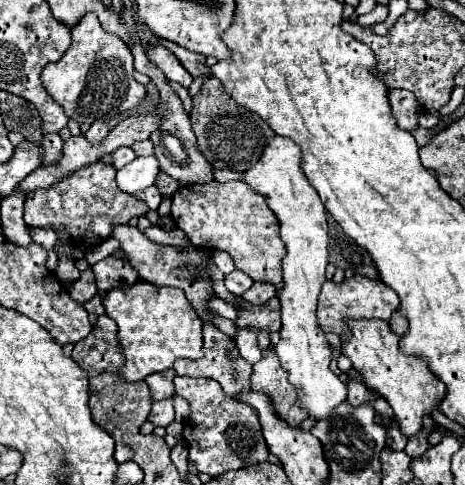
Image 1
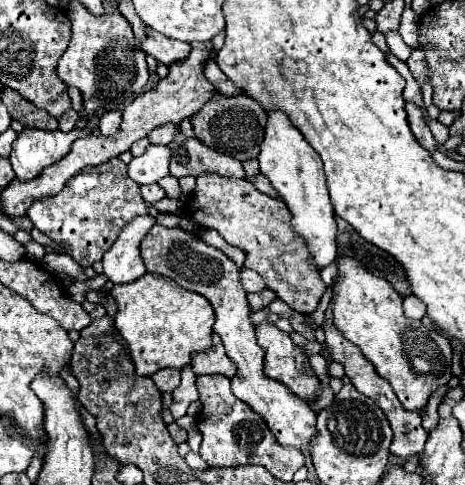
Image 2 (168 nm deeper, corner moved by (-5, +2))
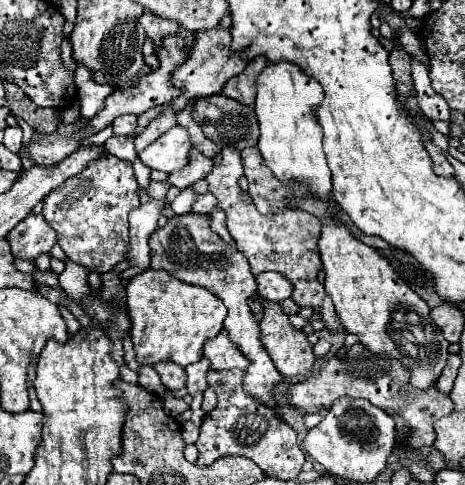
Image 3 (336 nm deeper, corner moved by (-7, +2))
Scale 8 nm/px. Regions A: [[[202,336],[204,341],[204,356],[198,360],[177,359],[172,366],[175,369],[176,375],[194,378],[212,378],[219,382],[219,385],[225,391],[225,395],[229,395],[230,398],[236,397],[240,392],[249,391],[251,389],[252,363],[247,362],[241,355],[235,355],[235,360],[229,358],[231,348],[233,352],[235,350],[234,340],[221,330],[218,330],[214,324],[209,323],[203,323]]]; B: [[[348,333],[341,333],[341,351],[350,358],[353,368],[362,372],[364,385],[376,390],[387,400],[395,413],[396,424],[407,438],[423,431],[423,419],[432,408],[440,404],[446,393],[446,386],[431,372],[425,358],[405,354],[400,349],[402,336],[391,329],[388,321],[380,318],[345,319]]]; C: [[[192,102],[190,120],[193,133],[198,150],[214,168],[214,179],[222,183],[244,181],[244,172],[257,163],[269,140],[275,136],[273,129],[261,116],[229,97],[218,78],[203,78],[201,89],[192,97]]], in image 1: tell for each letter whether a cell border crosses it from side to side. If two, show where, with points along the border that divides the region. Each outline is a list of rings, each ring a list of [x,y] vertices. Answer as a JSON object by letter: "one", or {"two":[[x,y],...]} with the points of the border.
{"A":"one","B":"one","C":{"two":[[214,169],[236,170],[243,173]]}}

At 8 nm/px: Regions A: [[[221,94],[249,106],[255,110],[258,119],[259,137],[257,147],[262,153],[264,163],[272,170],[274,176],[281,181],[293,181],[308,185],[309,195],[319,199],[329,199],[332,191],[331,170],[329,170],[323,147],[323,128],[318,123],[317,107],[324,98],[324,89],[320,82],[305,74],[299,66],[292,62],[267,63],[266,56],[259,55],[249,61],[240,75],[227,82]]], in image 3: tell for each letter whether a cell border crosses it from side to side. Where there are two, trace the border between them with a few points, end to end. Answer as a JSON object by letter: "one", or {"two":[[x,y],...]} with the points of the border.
{"A":{"two":[[267,63],[255,76],[256,94],[254,108]]}}

